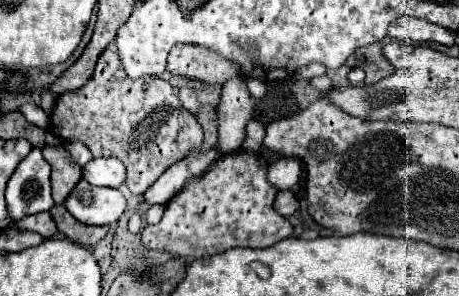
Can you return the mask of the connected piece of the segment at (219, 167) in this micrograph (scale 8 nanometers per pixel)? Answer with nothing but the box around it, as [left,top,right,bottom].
[141,149,293,257]

